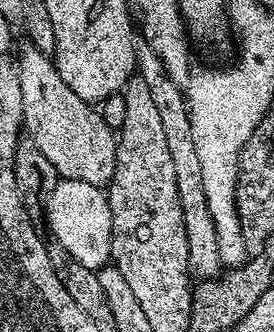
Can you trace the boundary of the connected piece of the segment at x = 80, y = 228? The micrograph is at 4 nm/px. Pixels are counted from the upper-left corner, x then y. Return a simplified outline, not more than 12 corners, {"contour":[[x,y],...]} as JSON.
{"contour":[[60,179],[45,211],[52,239],[82,267],[110,261],[106,193]]}

